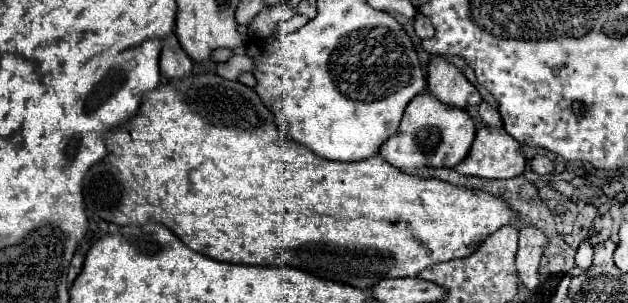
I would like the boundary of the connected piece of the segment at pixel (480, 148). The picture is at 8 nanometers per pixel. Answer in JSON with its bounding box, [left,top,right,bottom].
[454,126,526,178]

